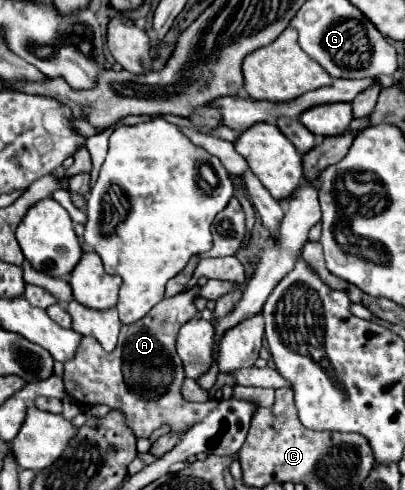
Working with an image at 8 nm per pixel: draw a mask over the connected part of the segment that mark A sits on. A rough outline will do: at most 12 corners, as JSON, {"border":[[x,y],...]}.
{"border":[[199,286],[85,336],[63,382],[77,404],[123,410],[137,438],[185,434],[222,400],[187,402],[175,350]]}

